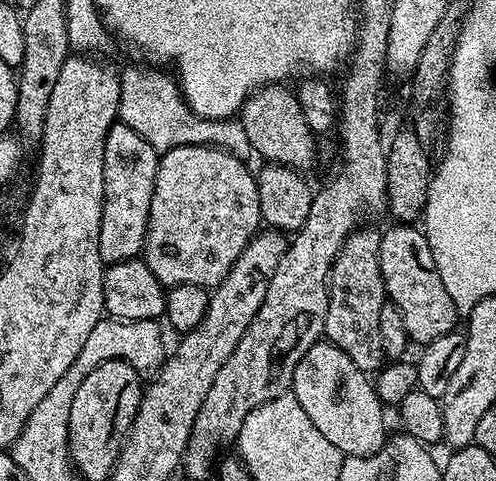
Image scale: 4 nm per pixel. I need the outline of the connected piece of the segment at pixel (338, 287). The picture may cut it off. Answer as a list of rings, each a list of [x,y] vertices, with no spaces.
[[[356,228],[352,230],[347,239],[343,241],[343,247],[339,250],[339,255],[335,258],[335,263],[331,266],[331,276],[329,279],[329,289],[327,299],[329,308],[325,312],[325,324],[323,332],[326,341],[332,342],[334,346],[345,352],[350,360],[356,364],[357,368],[366,372],[375,372],[384,365],[383,349],[379,346],[379,313],[385,301],[385,291],[383,289],[383,277],[381,276],[381,264],[379,263],[379,236],[380,231],[363,230]]]

